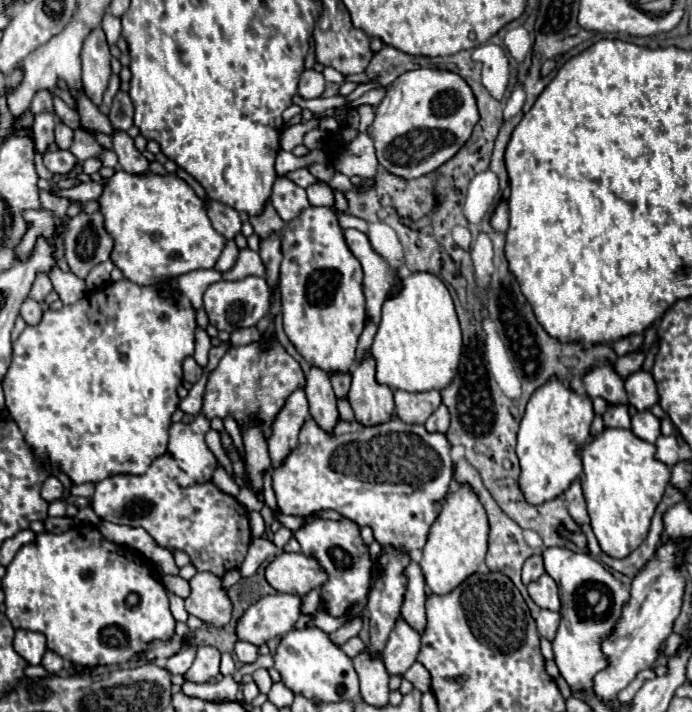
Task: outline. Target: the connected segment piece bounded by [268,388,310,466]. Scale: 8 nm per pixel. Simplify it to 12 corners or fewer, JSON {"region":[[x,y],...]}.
{"region":[[304,388],[288,396],[268,438],[272,466],[296,446],[310,412]]}

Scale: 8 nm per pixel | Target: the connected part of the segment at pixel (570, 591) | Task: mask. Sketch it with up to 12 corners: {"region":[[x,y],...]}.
{"region":[[546,548],[560,588],[554,662],[572,692],[608,666],[600,644],[628,588],[588,554]]}

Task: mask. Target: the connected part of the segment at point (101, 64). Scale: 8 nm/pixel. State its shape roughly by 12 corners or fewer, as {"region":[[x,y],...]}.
{"region":[[96,26],[82,46],[82,90],[96,106],[110,76],[110,50]]}

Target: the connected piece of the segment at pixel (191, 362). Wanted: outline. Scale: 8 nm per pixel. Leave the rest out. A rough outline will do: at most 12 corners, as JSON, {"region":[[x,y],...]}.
{"region":[[192,356],[184,360],[184,380],[194,384],[202,368]]}

